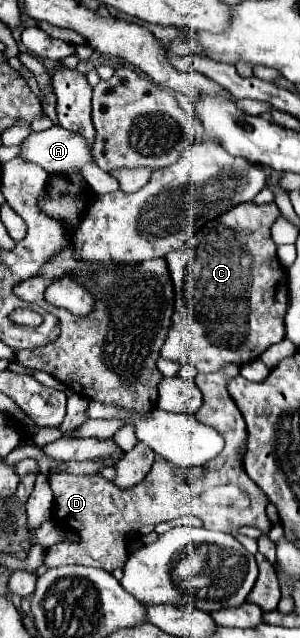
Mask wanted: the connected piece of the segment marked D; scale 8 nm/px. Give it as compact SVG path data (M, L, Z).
M225 364L223 370L211 374L197 374L197 386L203 395L203 406L195 414L201 423L213 426L225 440L225 448L219 456L205 464L203 478L191 476L183 478L179 474L181 466L173 466L165 460L157 460L147 476L131 489L115 488L109 480L89 474L89 476L71 476L71 474L51 474L49 484L55 494L55 512L53 522L61 528L71 528L79 532L81 542L60 542L48 548L45 553L45 566L93 566L107 572L123 568L129 554L127 546L135 538L149 534L155 524L175 520L181 516L197 516L205 528L219 532L235 532L241 526L259 528L263 534L271 530L271 522L265 514L267 496L255 488L249 476L243 470L241 448L247 442L245 420L235 406L233 398L227 392L229 380L239 376L241 366Z

